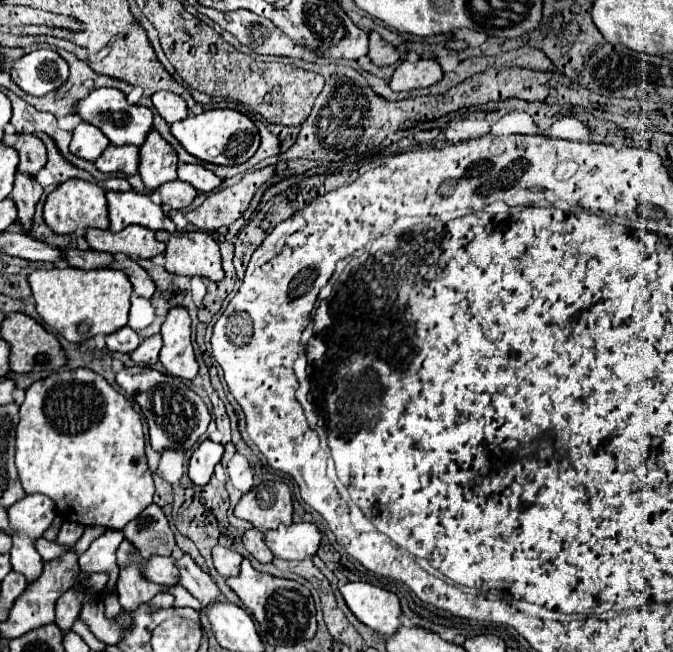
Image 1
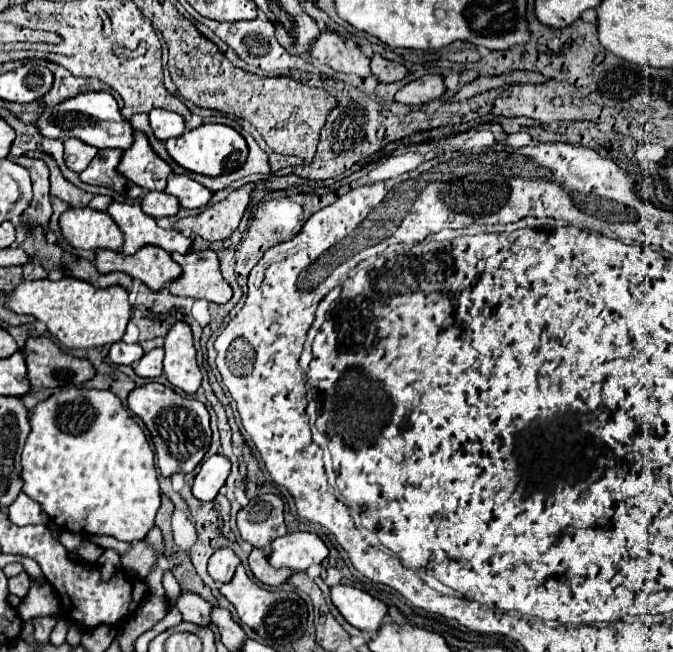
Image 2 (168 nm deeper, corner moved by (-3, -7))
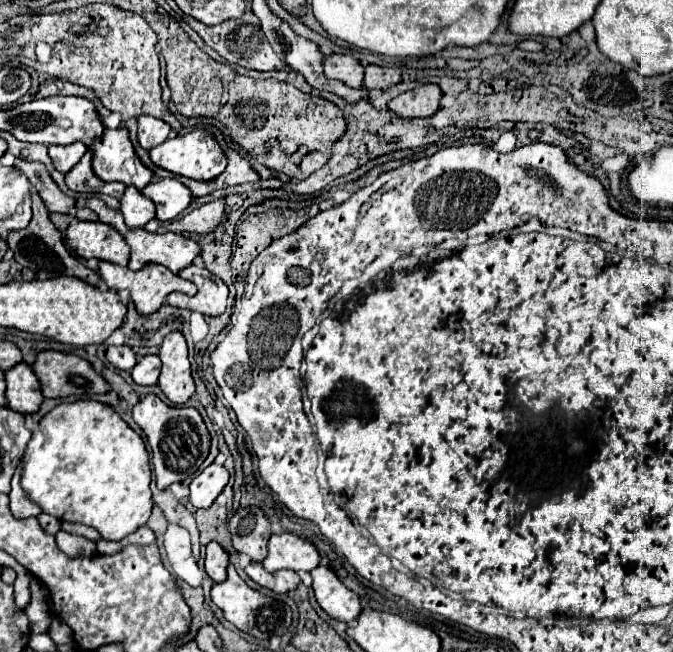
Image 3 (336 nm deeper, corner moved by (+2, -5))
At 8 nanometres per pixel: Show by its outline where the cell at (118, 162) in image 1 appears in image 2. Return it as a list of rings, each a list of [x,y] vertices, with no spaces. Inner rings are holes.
[[[99,150],[97,156],[91,160],[91,164],[79,174],[79,178],[85,184],[93,184],[93,186],[107,186],[115,192],[119,192],[121,196],[127,198],[141,198],[143,196],[143,188],[139,188],[137,184],[129,182],[127,178],[123,178],[115,168],[121,160],[121,150]]]

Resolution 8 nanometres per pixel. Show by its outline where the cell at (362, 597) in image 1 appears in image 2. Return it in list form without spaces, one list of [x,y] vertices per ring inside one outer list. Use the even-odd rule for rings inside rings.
[[[345,584],[331,586],[331,602],[351,626],[365,632],[377,632],[387,614],[387,606],[381,600]]]

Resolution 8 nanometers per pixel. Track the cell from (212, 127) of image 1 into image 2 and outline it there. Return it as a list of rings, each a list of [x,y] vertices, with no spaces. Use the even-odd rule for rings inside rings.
[[[201,124],[195,130],[187,130],[177,138],[165,142],[169,156],[185,170],[203,176],[221,176],[235,172],[247,160],[247,144],[239,132],[223,124]]]

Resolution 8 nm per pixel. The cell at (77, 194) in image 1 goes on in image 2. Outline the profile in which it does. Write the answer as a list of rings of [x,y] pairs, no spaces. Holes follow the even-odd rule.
[[[69,208],[59,218],[61,232],[73,248],[99,250],[107,248],[121,252],[123,234],[107,212],[91,208]]]

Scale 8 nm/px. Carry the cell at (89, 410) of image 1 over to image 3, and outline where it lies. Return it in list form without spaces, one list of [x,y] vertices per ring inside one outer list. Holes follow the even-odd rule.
[[[74,400],[54,406],[32,432],[22,458],[22,490],[32,502],[36,502],[42,512],[66,520],[80,522],[96,528],[104,540],[122,540],[124,536],[136,532],[144,526],[152,512],[152,492],[150,492],[150,456],[140,434],[136,434],[112,406],[96,400]]]

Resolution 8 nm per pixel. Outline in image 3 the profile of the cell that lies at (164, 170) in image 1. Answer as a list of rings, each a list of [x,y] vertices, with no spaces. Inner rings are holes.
[[[124,126],[108,130],[108,134],[104,134],[96,146],[90,146],[90,150],[94,152],[92,166],[96,168],[96,176],[104,182],[124,182],[126,186],[144,190],[154,178],[154,172],[136,156],[128,128]]]

